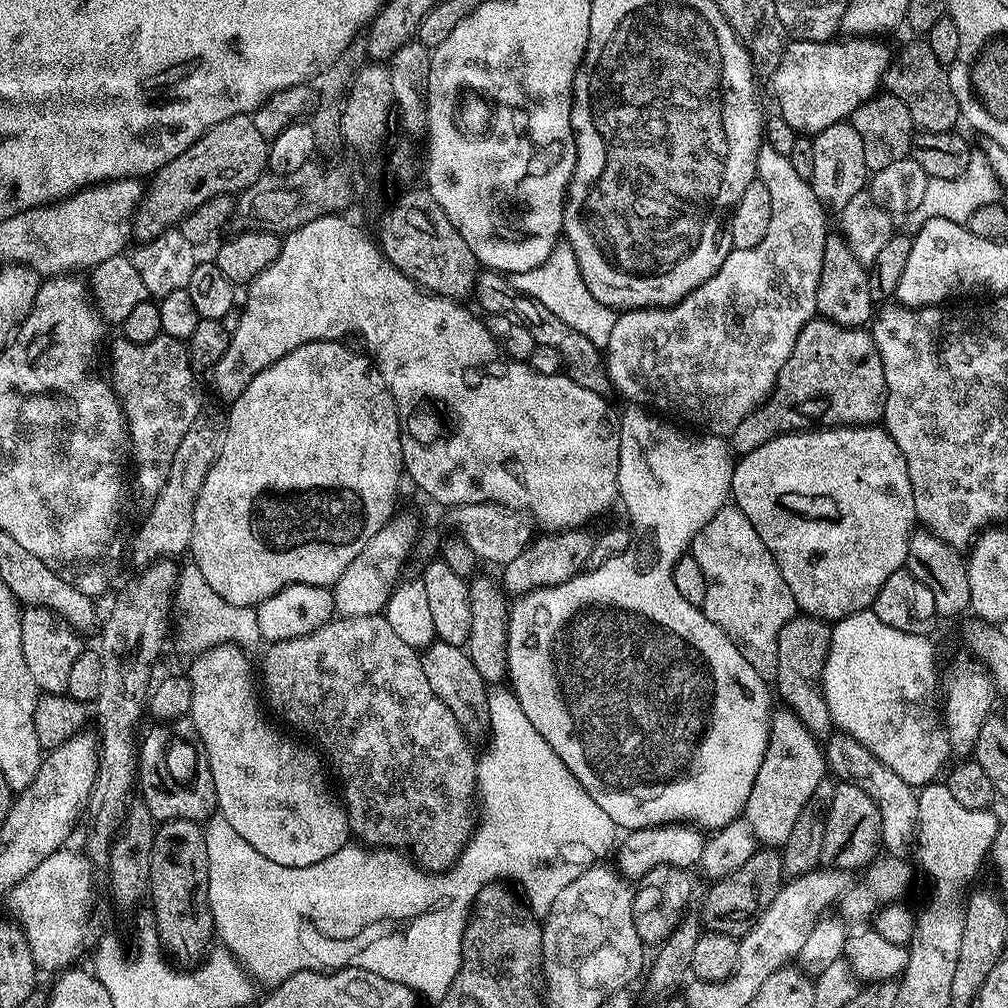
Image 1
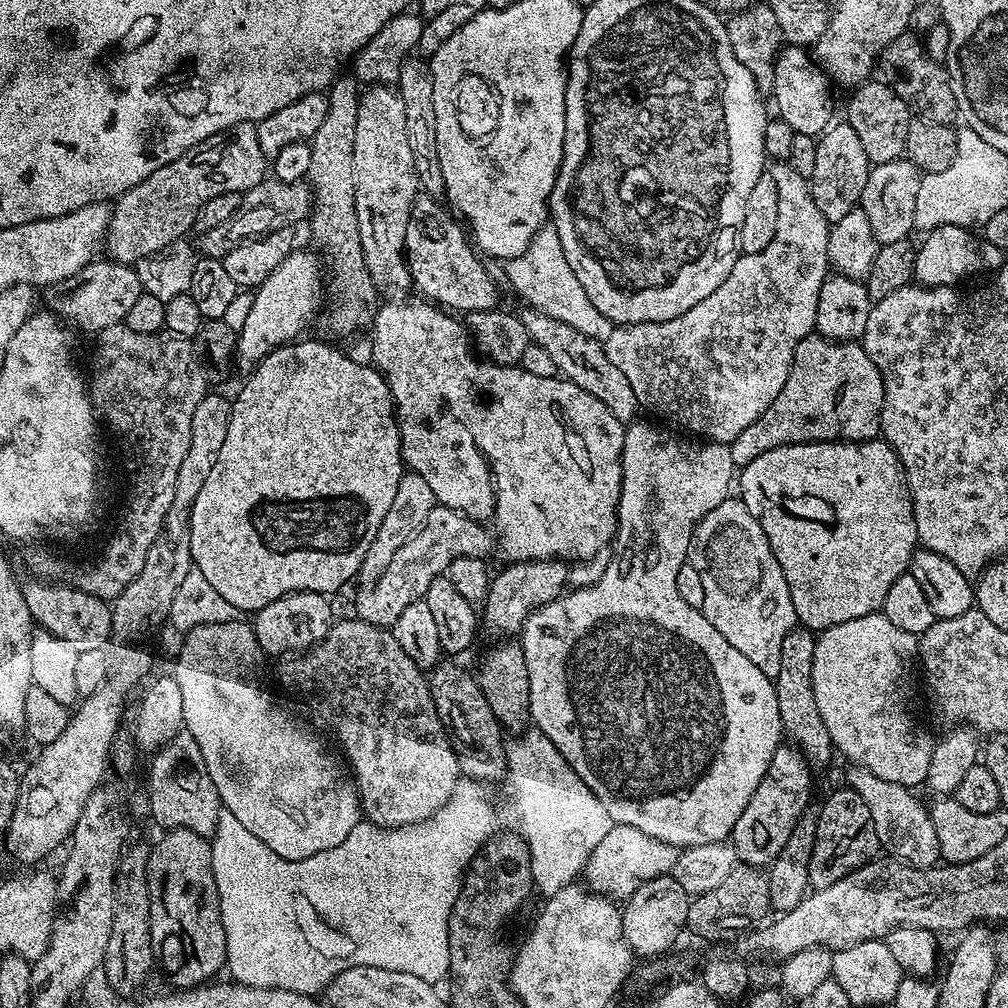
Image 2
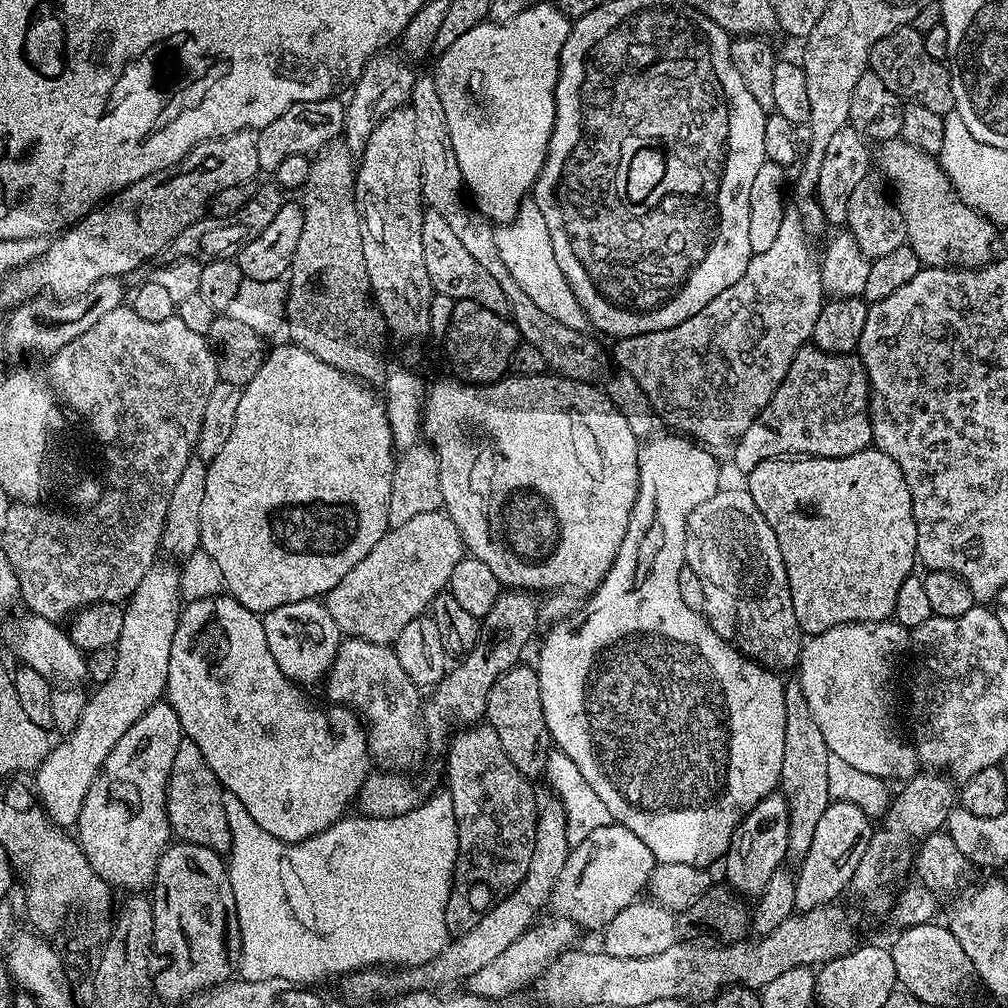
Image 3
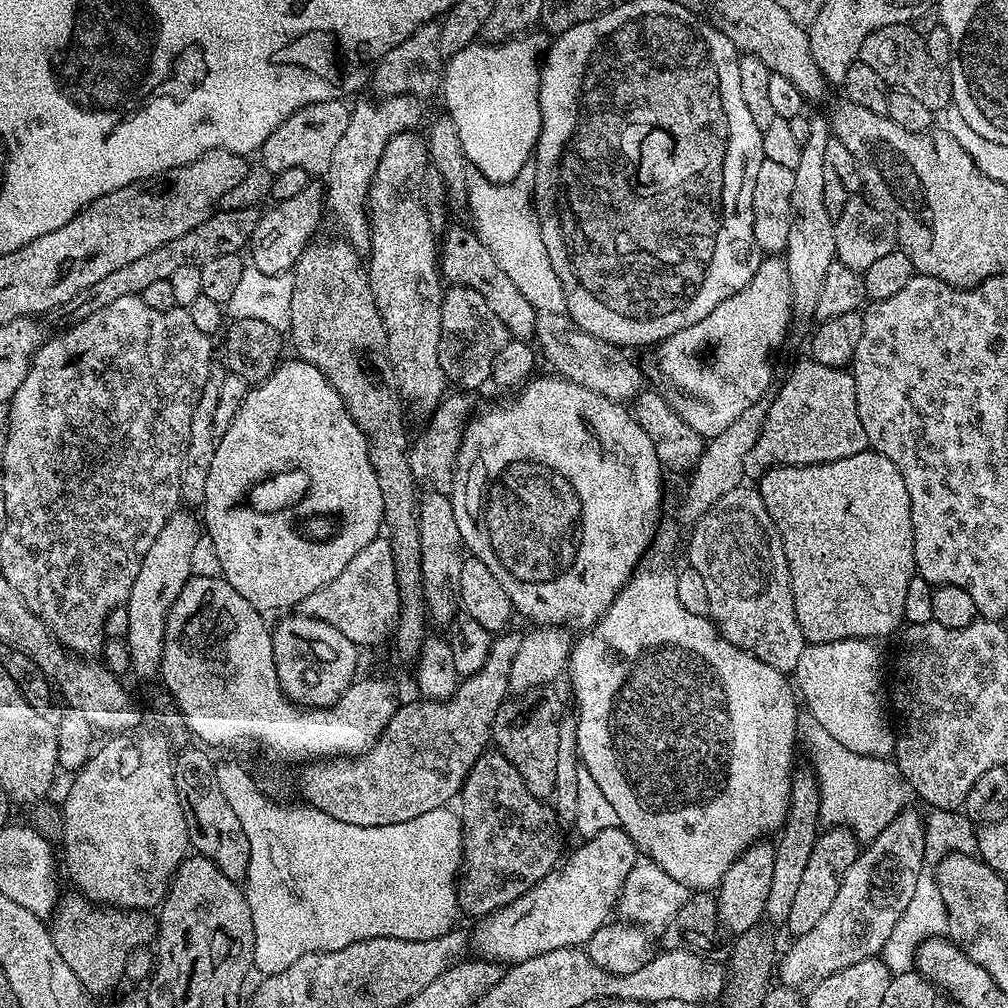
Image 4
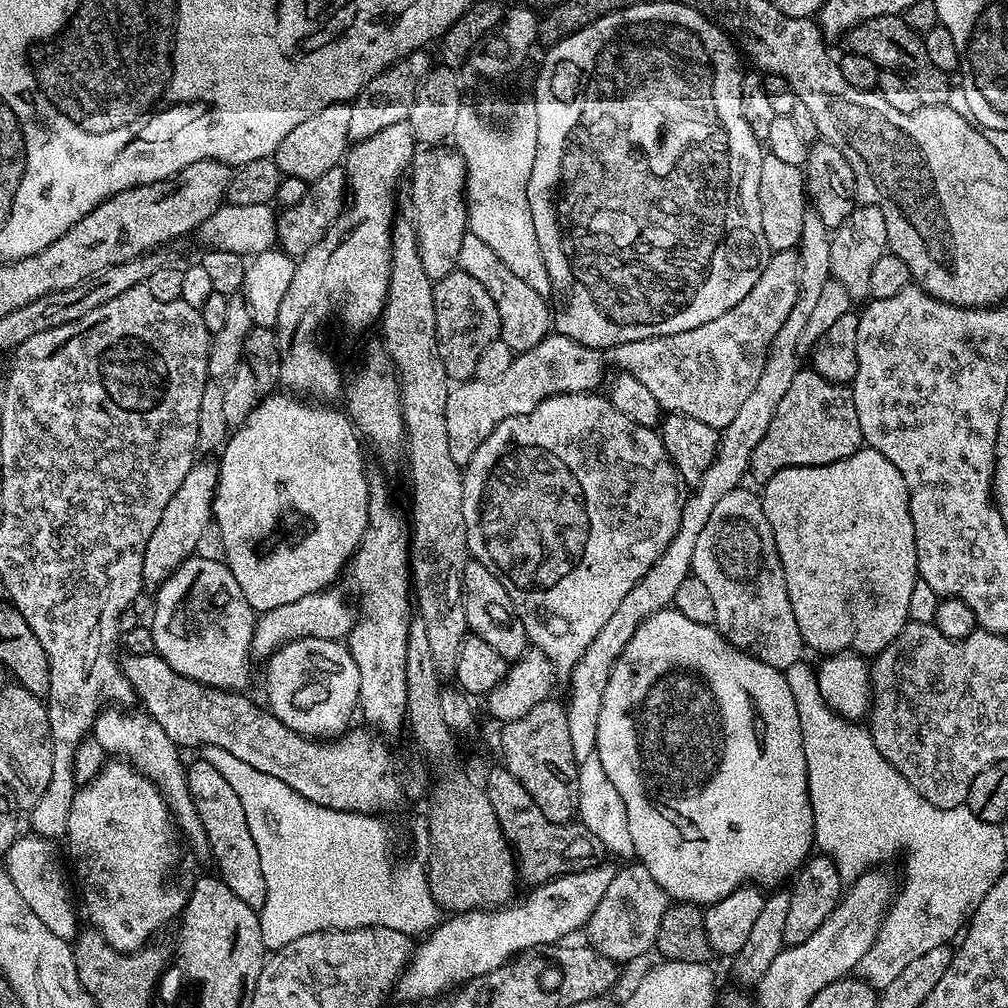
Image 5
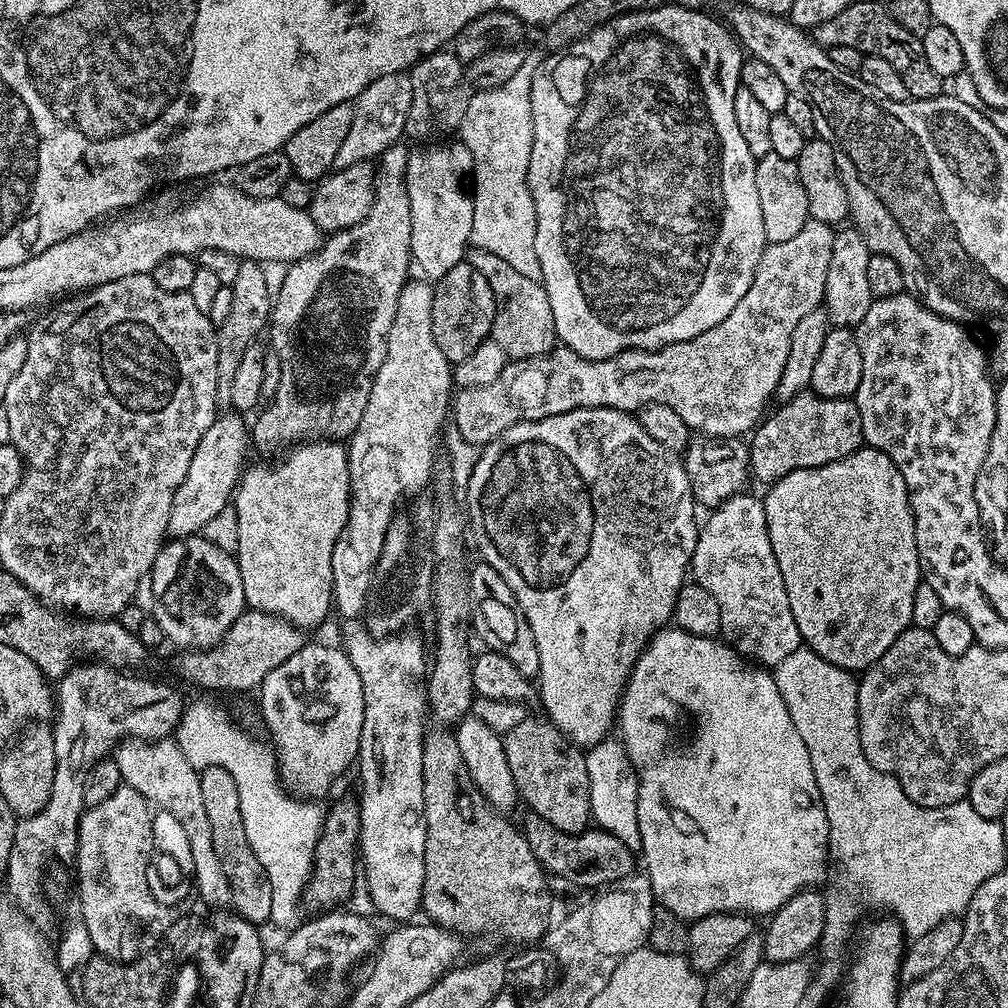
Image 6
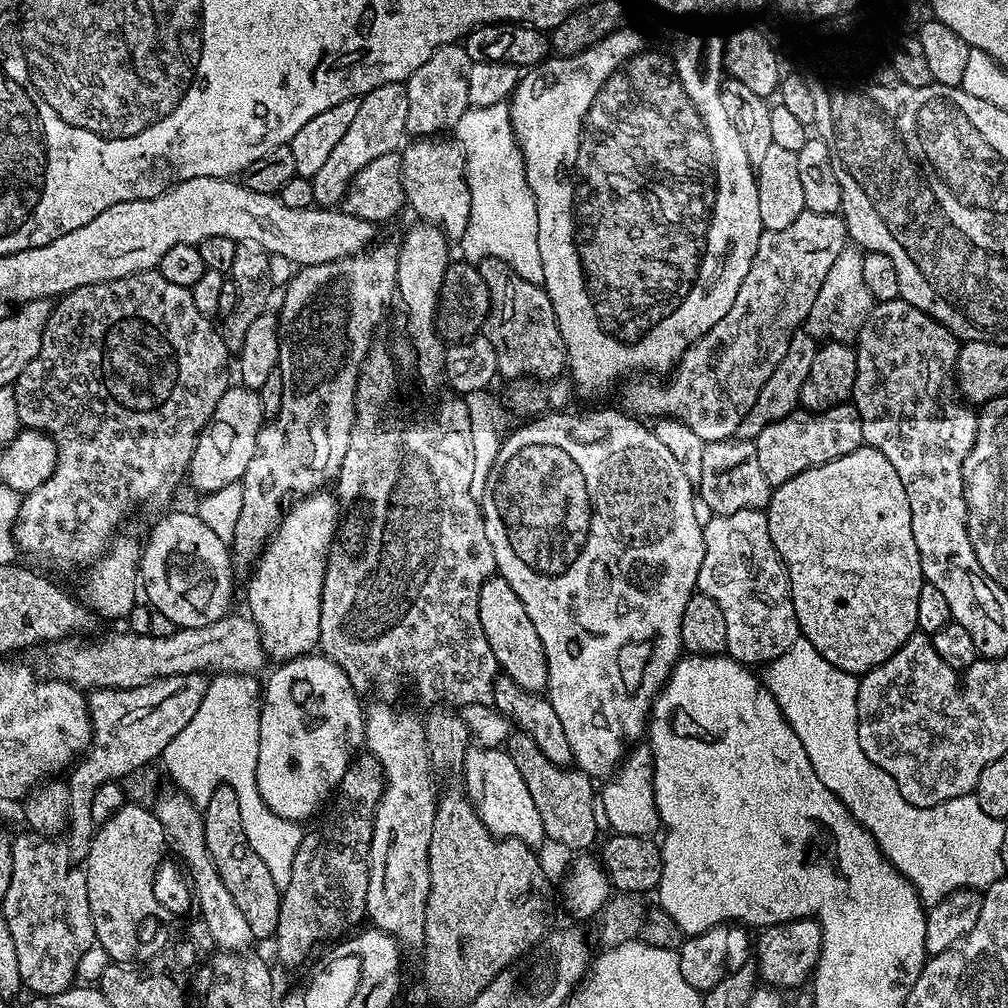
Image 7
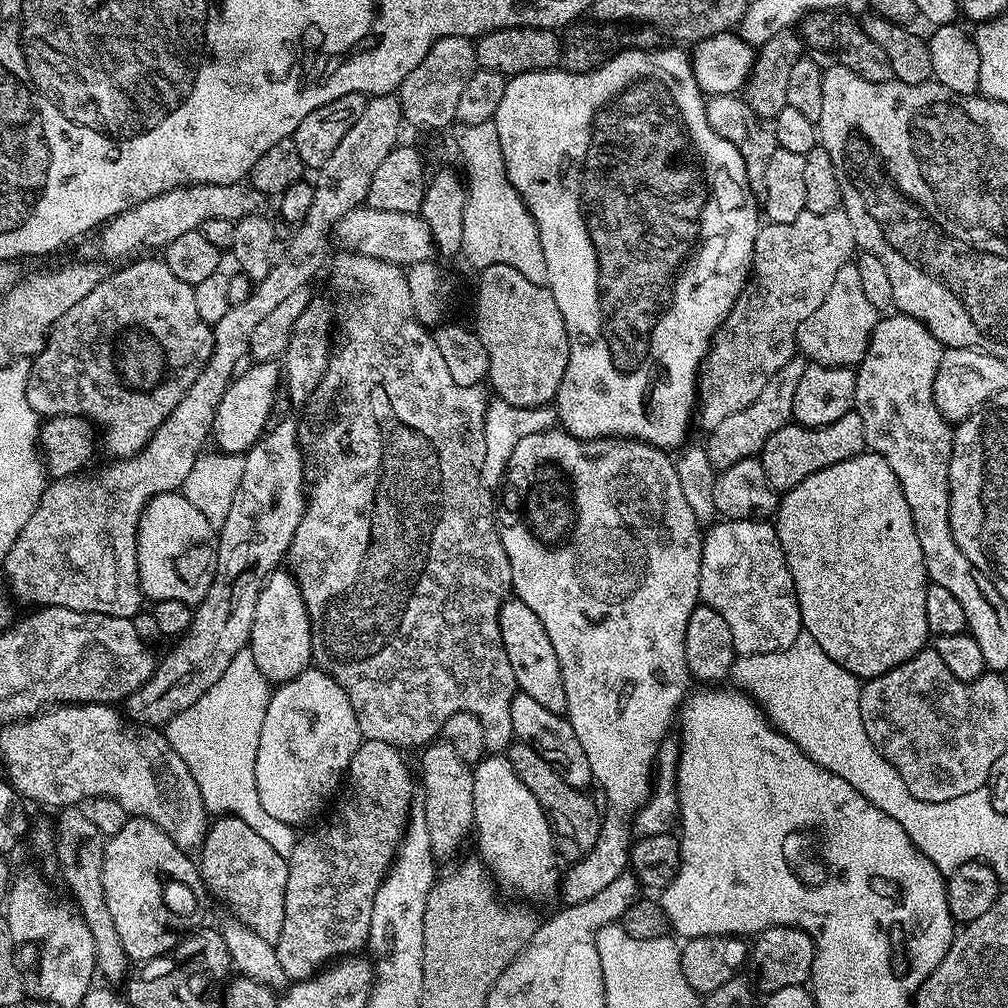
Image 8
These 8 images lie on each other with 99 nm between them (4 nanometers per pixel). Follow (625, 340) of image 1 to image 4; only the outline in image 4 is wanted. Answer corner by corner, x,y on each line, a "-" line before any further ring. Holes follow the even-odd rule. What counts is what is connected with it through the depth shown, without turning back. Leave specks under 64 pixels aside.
772,254
761,259
758,270
738,294
730,294
726,302
718,302
702,322
694,322
694,326
686,326
686,330
678,330
678,334
670,334
670,338
655,345
656,372
672,388
681,388
692,396
680,396
674,400
676,413
688,426
694,426
698,434
711,438
722,434
730,422
734,422
750,406
759,403
764,394
773,387
772,355
784,344
788,336
788,323
793,323
792,287
788,263
779,255

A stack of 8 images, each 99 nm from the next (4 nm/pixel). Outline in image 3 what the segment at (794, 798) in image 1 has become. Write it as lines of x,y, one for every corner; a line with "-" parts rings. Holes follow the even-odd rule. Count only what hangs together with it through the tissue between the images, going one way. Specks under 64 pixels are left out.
773,794
767,796
758,806
754,806
744,815
744,820
732,836
727,852
722,857
724,876
727,887
735,890
745,898
758,898
766,890
766,882
774,875
774,870
785,863
788,854
788,804
783,795

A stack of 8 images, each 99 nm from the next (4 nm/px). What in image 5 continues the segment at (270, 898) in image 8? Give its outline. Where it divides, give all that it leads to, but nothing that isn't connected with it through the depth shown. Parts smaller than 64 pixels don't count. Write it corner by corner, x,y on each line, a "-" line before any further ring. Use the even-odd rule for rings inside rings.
196,758
186,768
190,798
198,810
198,818
202,818
202,826
206,830
211,859
216,859
215,871
221,880
246,902
246,906
260,909
266,902
266,878
262,878
262,862
258,858
258,846
254,846
254,834
250,834
250,826
246,822
246,810
242,810
242,801
234,794
234,786
210,766
202,758

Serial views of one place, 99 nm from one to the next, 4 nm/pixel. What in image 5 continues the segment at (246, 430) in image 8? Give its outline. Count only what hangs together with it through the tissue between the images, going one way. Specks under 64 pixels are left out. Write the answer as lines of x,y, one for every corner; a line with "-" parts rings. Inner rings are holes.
196,462
186,474
185,481
167,503
162,518
158,518
158,526
154,526
154,534
150,534
150,542
146,542
146,554
142,558
145,585
158,586
186,557
195,553
202,530
213,523
212,503
216,497
219,473
219,463

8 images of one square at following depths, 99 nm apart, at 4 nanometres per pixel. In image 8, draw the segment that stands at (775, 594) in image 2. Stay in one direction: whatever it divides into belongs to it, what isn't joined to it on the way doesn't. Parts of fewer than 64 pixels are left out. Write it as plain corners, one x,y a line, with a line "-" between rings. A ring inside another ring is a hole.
724,518
707,529
703,541
700,599
714,610
718,610
722,618
726,618
730,634
734,634
734,650
737,656
770,654
794,646
802,631
800,607
794,590
794,578
788,569
775,527
764,520

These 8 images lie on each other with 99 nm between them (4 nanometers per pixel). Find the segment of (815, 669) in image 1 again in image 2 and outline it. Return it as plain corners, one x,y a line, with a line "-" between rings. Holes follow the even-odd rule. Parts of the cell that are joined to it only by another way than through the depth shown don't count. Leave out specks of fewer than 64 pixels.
797,626
790,634
786,634
782,640
782,666
778,666
774,683
783,735
804,755
809,768
819,770
831,762
834,749
830,730
826,730
826,722
822,722
822,714
818,714
818,702
814,702
812,675
815,645
816,636
803,626

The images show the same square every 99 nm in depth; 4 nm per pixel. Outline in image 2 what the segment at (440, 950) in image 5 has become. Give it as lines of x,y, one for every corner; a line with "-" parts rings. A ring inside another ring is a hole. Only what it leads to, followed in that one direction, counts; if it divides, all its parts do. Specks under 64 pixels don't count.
613,823
610,834
598,842
584,863
582,880
591,891
623,902
634,894
634,890
638,890
638,886
642,886
642,882
669,875
676,865
677,855
678,849
665,840
650,838
650,834
642,834
642,830
634,830
634,826

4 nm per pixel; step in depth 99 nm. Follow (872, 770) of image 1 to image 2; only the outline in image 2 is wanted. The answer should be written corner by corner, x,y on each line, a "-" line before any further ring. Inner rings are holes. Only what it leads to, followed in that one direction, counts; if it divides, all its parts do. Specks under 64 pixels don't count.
849,767
845,783
853,788
870,806
870,818
874,818
874,830
878,834
878,845
884,848
889,857
900,860
915,868
935,868
941,859
938,846
938,834
934,830
934,822
929,805
916,800
916,792
911,788
903,788
898,782
886,782
886,778
878,778
878,774
870,774
870,770

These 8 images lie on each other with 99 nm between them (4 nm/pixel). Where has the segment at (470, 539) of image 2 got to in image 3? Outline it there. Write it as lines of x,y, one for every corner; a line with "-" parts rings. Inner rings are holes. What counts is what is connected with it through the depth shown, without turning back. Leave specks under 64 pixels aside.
427,512
410,518
410,522
402,522
397,528
389,527
384,537
330,590
326,597
326,607
330,618
340,627
345,637
366,642
378,642
379,644
395,645
398,634
414,618
425,615
429,611
432,600
448,586
450,574
454,574
454,566
463,560
466,555
464,539
460,536
458,526
448,517
447,512

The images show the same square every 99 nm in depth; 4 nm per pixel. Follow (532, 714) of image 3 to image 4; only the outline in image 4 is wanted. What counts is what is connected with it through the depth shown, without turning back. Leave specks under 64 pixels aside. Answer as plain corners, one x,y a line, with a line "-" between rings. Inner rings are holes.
552,686
531,688
505,700
498,710
492,727
495,747
522,774
526,790
538,799
547,801
556,791
558,770
558,738
560,722
566,716
564,704

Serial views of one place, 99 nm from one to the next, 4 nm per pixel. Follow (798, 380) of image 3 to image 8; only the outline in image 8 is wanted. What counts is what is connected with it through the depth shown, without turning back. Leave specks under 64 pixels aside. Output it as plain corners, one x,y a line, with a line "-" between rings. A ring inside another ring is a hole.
853,410
842,414
838,422
830,422
817,428
807,428
789,422
786,426
782,426
782,430
774,430
774,434
766,438
758,459
762,462
762,470
766,470
766,478
772,489
778,494
783,494
798,486
798,482
810,478
810,474
826,470
826,466
846,462
860,455
865,448
866,429
862,426
862,418

